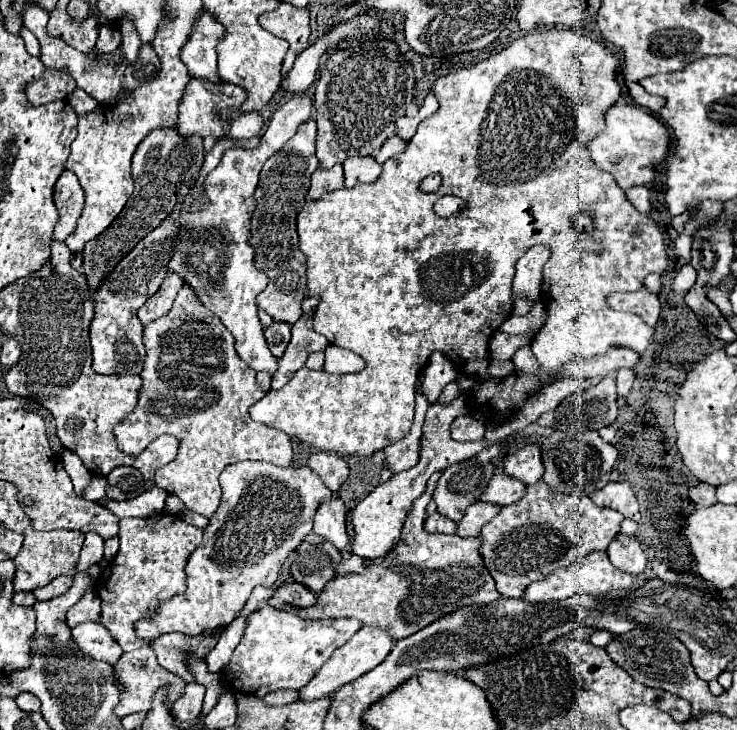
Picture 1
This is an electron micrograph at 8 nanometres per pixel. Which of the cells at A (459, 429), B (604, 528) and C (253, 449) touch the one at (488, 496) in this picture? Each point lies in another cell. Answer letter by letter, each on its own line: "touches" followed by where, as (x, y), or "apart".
A: apart
B: touches (517, 500)
C: apart

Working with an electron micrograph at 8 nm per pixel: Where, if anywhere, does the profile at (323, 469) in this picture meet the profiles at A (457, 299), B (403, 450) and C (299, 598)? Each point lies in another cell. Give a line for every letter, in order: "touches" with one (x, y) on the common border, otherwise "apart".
A: touches (330, 452)
B: apart
C: apart

